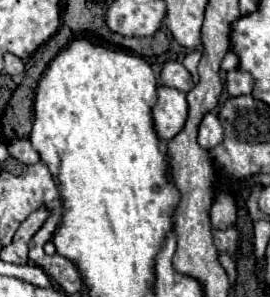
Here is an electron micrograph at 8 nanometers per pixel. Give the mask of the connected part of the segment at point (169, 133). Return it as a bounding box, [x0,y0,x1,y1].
[153,85,187,141]

